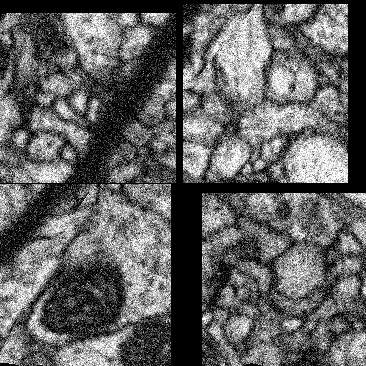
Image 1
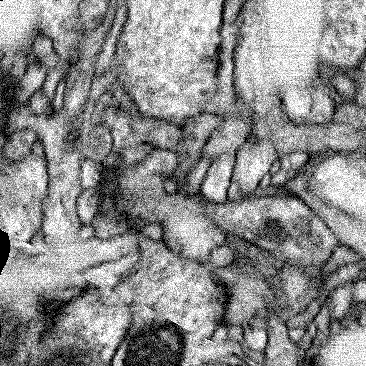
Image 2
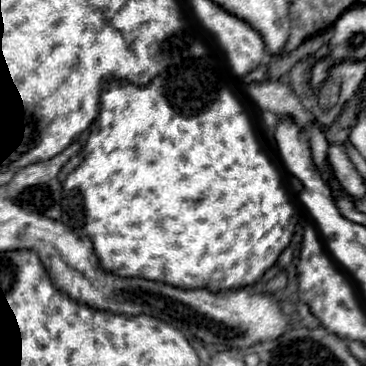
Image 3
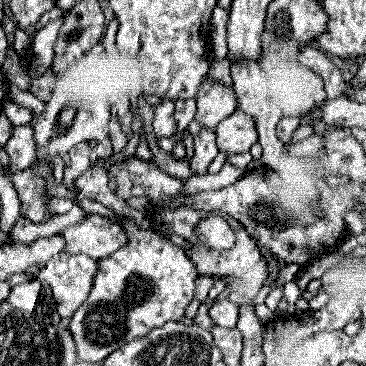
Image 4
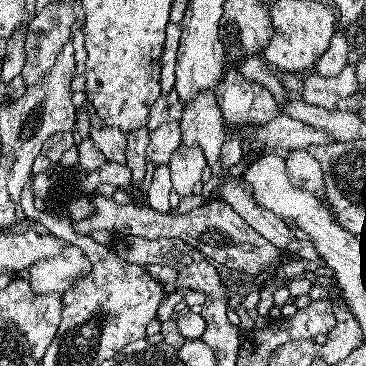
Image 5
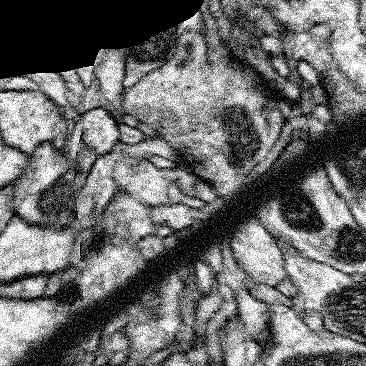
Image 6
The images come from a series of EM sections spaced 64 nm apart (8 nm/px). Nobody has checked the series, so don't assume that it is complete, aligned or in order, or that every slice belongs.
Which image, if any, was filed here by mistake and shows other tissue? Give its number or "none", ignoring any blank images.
3

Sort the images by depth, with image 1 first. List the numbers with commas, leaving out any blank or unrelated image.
1, 2, 5, 4, 6

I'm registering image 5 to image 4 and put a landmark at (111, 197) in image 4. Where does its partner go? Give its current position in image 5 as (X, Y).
(77, 227)

